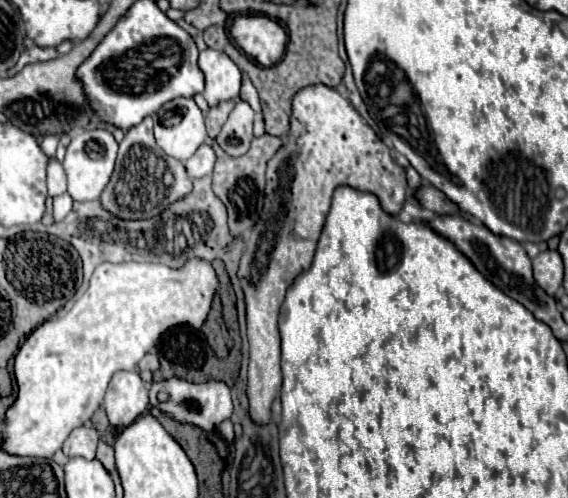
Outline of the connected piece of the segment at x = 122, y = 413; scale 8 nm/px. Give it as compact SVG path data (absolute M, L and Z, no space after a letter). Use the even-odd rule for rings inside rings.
M116 371L108 383L104 409L114 427L124 429L148 411L148 389L136 371Z

